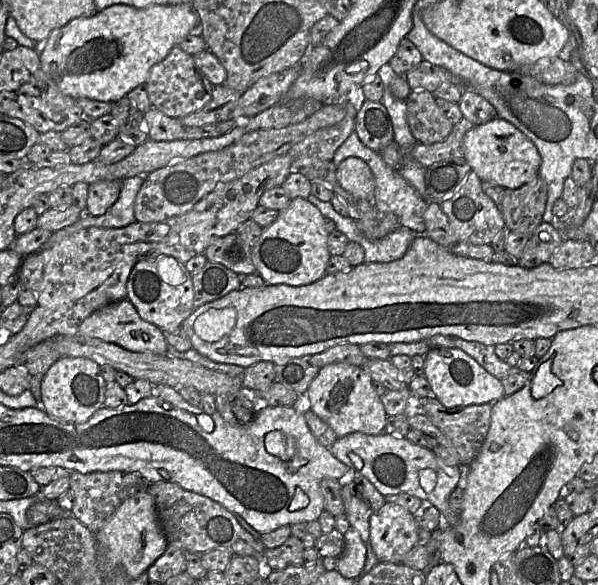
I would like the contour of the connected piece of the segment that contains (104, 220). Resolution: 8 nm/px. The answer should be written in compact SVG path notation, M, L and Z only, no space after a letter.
M133 176L122 180L119 198L104 215L84 214L76 223L53 232L39 250L49 249L61 240L87 227L122 228L135 222L134 202L144 177Z

